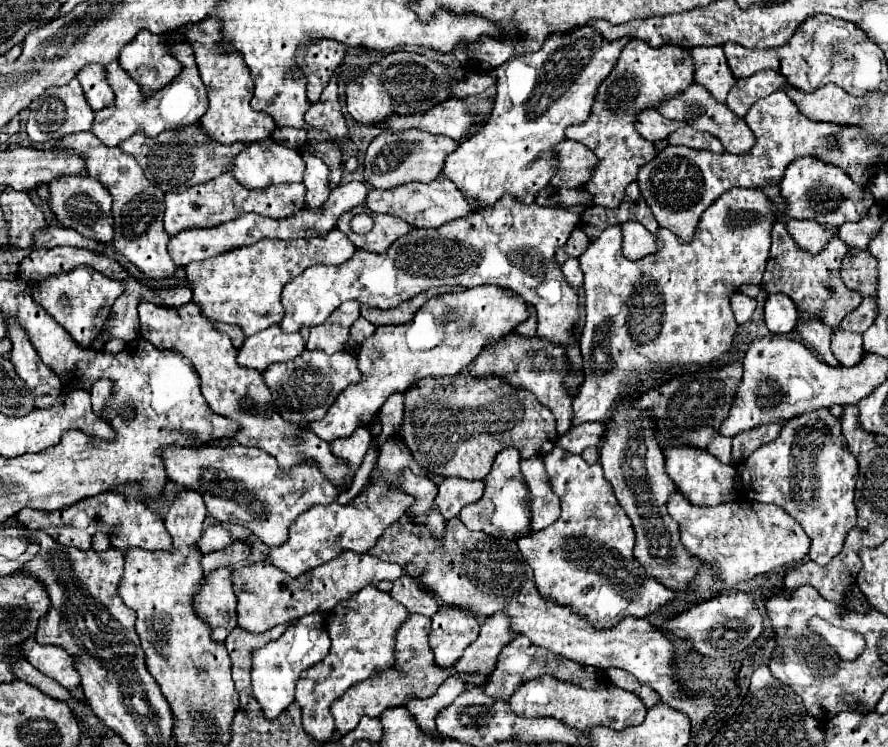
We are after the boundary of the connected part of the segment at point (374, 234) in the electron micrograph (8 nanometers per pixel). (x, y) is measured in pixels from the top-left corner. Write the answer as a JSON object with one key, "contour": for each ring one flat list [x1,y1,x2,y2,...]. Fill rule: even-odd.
{"contour":[[357,206,349,212,345,212,343,216,339,216,337,220,337,228,351,240,351,244,355,244,355,248,363,248,367,252,387,252,387,248,399,238,399,236,405,236,407,232,413,230,411,224,407,224,405,220,397,218,397,216,391,216,391,214,375,214,371,212,367,206],[361,212,367,212,375,226,371,232,367,234,355,234,351,228,349,228,349,222,353,218,353,214,361,214]]}

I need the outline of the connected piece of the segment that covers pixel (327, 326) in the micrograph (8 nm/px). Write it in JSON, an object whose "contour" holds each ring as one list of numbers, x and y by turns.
{"contour":[[359,302,341,304,323,324,311,328,307,350,323,350,325,354,341,352,349,338,349,328,357,318,359,318]]}

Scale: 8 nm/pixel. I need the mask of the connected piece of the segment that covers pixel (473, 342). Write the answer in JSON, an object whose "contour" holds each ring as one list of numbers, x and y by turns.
{"contour":[[473,286,463,292,445,292,441,296,433,296,429,302,425,302,417,310,411,322,401,326,379,326,373,336,361,342,361,350,357,354,357,368,361,370,361,380,357,384,351,384,351,388,345,388,345,392,341,392,341,396,335,400,335,404,329,408,327,416,321,422,309,422,305,424,305,428,309,428,321,440,327,440,327,442,351,436,357,428,365,428,375,420,383,402,391,394,405,392,407,388,411,388,415,380,421,380,427,376,459,374,479,356,483,348,487,348,489,344,495,344,497,340,513,332,517,324,521,324,527,318,529,318,529,310,525,300,517,296,513,290,505,290,501,286]]}

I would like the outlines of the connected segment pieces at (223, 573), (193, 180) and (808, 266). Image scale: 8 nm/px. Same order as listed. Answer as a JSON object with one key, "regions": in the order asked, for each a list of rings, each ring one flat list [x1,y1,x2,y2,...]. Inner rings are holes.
{"regions":[[[217,568,201,578,201,590,193,598,195,614,209,624,215,642,225,642,229,632,237,626,235,594,231,588,231,568]],[[197,122,179,130,161,132,155,138,149,138,137,132,125,142,121,142,119,148,131,154,139,162,147,180,153,182,157,188,161,188,163,192,183,192,191,188,193,184,201,184,201,182,213,180,215,176,223,172,229,172,233,168,235,156,245,150,245,144,231,144,231,146,219,144]],[[775,222,771,256,767,260,767,270,763,274,761,286,769,294,781,292,781,294,789,296,795,302,801,318,815,316,823,324,839,326,839,322,845,318,845,314,849,314,853,308,857,308,861,304,861,296,857,292,851,292,843,284,843,278,841,278,841,260,845,258,845,254,847,254,847,244,843,244,843,240,839,240,839,238,833,238,821,254,809,256,809,252,799,250,797,244,793,244,783,222]]]}

